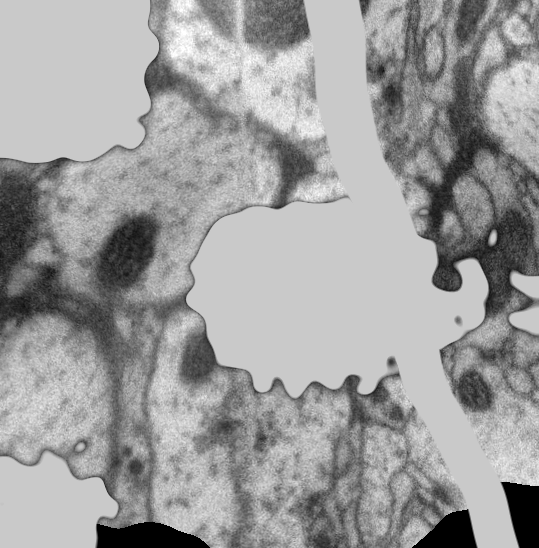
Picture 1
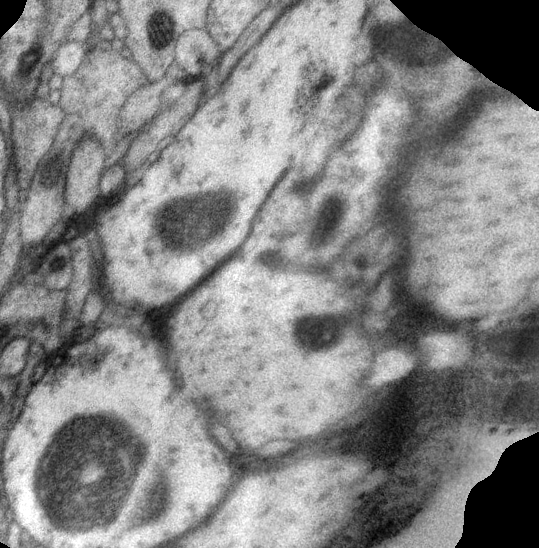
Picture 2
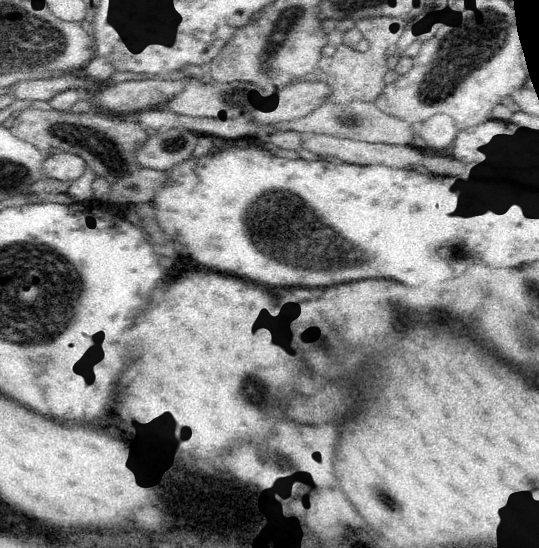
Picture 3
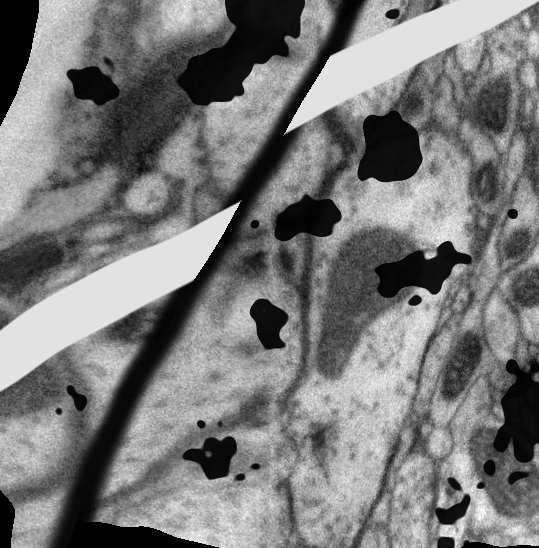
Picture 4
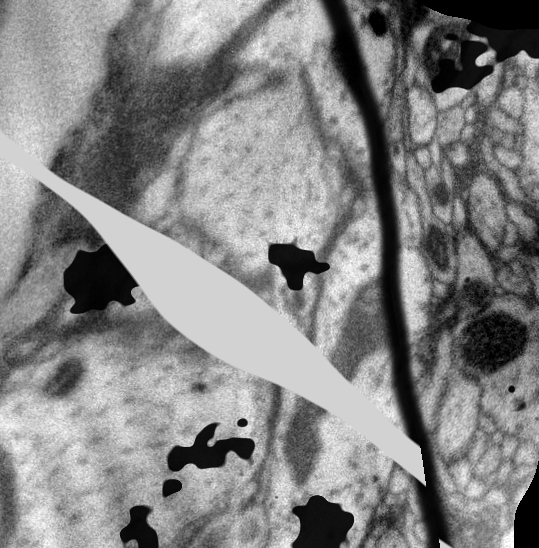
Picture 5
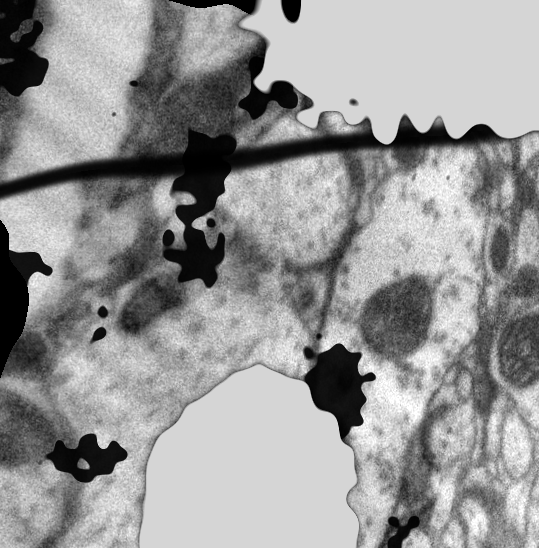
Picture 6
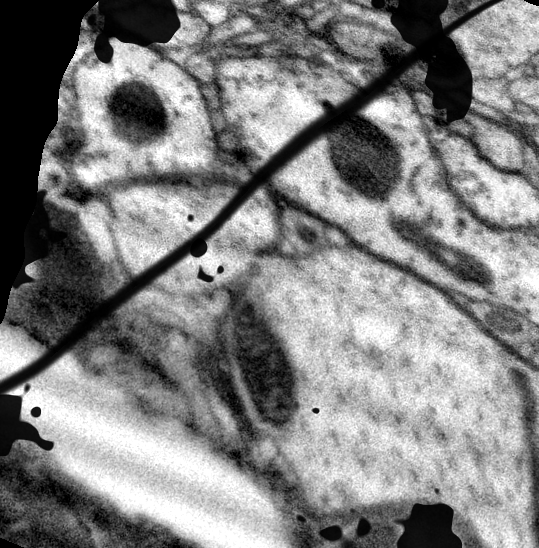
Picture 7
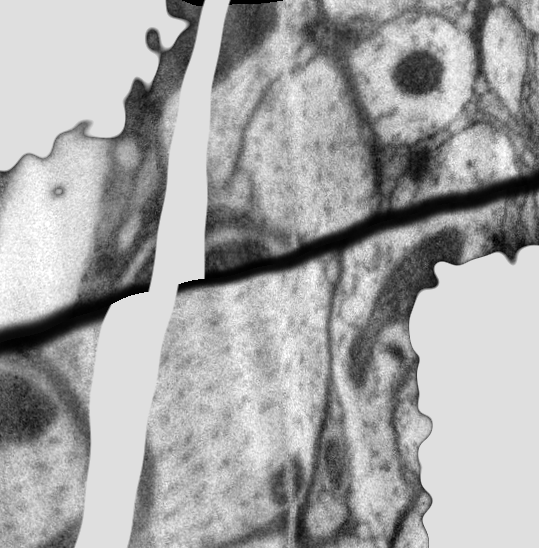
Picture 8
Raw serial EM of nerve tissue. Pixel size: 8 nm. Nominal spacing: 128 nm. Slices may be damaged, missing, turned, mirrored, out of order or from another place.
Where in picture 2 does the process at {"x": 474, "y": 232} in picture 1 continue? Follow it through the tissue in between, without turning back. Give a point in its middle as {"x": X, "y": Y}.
{"x": 80, "y": 190}

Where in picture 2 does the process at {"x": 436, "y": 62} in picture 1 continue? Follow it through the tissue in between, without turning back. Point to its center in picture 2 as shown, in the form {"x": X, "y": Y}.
{"x": 10, "y": 360}

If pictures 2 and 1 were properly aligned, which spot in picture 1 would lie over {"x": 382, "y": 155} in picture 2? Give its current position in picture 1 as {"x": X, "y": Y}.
{"x": 179, "y": 408}

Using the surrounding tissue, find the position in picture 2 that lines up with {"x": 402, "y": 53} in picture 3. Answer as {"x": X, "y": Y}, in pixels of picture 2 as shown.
{"x": 104, "y": 23}

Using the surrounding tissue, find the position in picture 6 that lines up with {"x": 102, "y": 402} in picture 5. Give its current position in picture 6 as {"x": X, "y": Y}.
{"x": 153, "y": 360}

